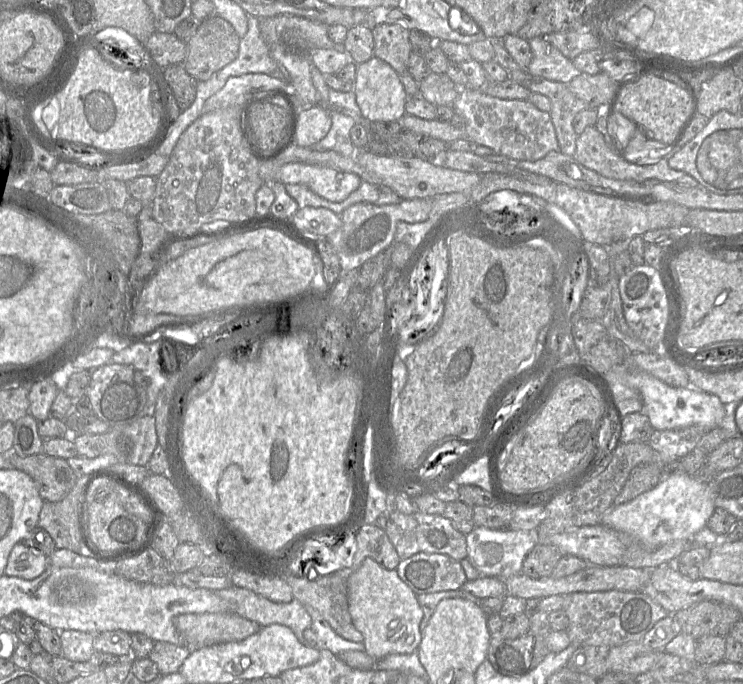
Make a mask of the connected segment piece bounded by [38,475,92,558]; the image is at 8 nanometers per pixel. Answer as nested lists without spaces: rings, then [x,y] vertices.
[[[90,475],[78,476],[71,491],[60,501],[44,502],[38,526],[52,537],[56,549],[68,549],[85,557],[92,553],[81,542],[77,525],[80,500]]]

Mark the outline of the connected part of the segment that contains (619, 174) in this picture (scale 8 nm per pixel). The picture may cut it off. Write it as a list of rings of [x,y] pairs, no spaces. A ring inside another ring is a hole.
[[[588,126],[578,135],[576,140],[576,151],[574,159],[588,169],[591,169],[607,178],[623,181],[646,181],[656,179],[670,183],[677,183],[684,186],[697,187],[701,186],[693,177],[687,173],[670,168],[668,159],[672,151],[652,164],[637,164],[625,160],[618,149],[612,149],[606,142],[603,135],[598,131],[596,126]]]

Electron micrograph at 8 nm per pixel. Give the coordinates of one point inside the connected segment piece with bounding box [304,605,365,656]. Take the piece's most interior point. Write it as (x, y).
(327, 639)

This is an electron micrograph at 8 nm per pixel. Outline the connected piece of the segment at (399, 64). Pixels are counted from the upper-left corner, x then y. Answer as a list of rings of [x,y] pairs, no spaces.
[[[382,23],[372,27],[374,56],[389,64],[398,75],[407,73],[412,53],[409,32],[399,24]]]

